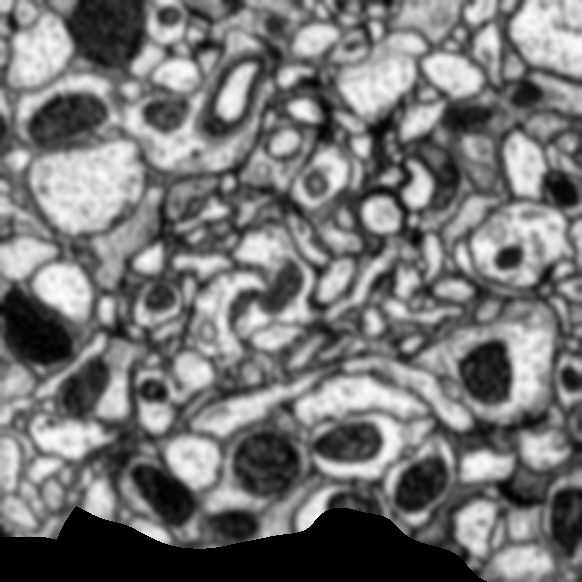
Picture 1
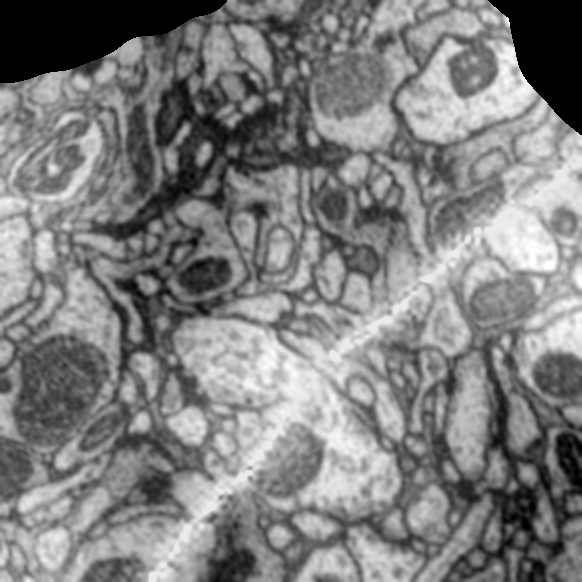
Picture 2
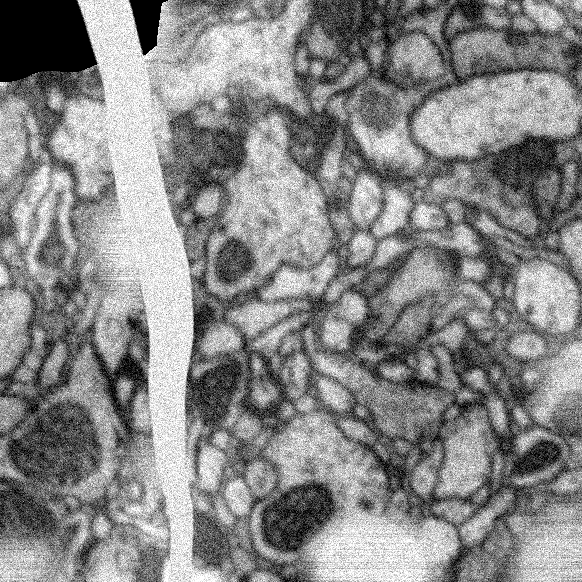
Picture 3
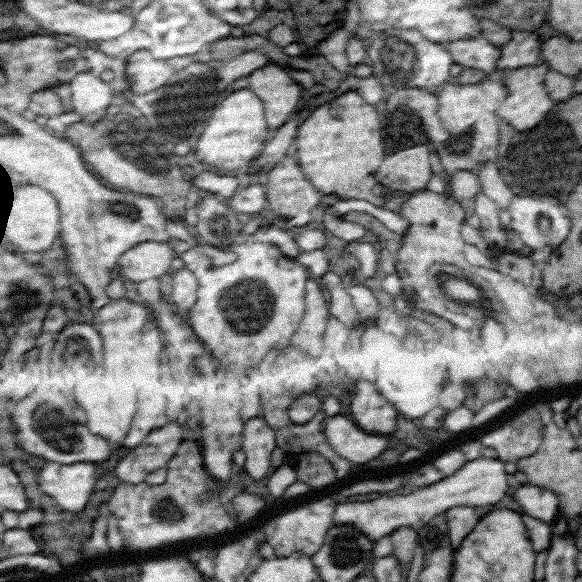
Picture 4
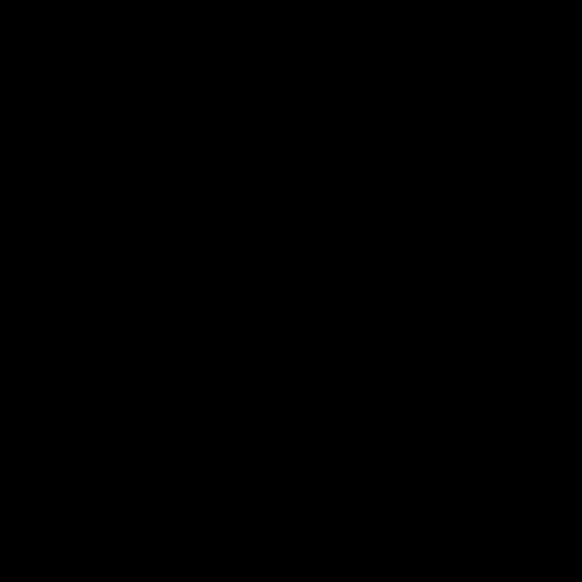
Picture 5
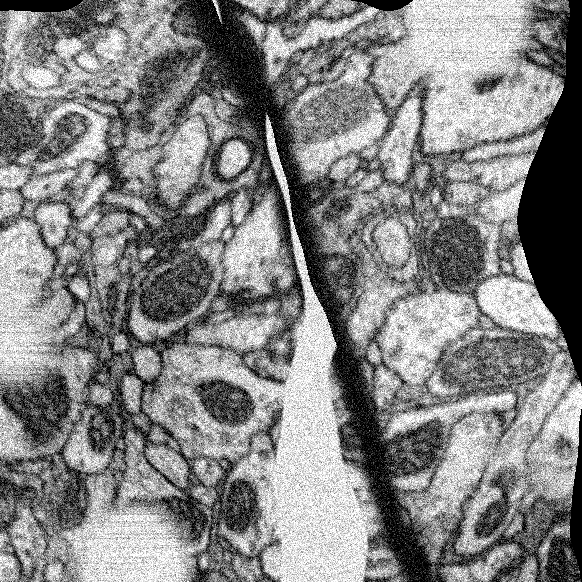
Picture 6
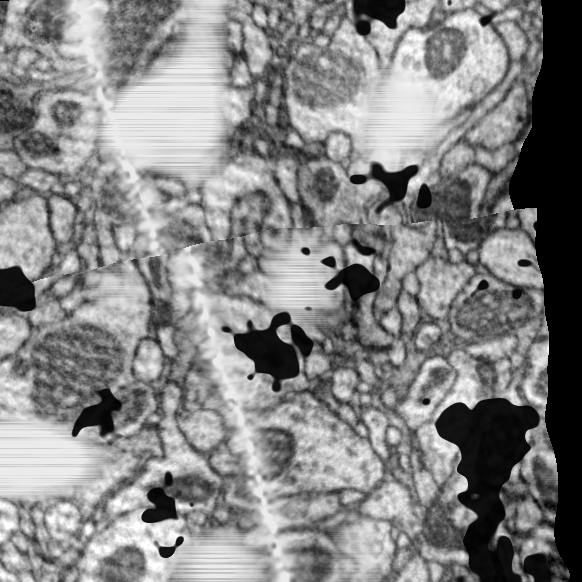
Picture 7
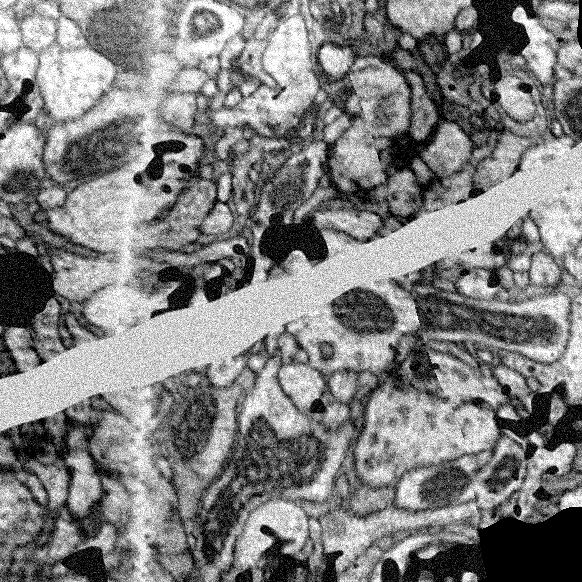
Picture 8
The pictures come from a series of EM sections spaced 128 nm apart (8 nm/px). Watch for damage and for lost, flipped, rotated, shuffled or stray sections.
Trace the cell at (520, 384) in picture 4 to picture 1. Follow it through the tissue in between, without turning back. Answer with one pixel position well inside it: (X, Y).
(288, 77)

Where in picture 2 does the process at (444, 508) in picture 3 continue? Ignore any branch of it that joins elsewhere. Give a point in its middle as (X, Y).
(427, 512)

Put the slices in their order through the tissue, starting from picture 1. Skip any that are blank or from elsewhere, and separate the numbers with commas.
1, 4, 8, 6, 7, 2, 3

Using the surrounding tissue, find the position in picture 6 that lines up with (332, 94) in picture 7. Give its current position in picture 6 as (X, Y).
(332, 127)

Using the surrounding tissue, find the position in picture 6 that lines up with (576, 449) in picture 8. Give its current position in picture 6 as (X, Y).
(458, 580)

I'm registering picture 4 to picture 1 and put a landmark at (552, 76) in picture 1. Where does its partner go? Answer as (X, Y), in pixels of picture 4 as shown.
(451, 555)

